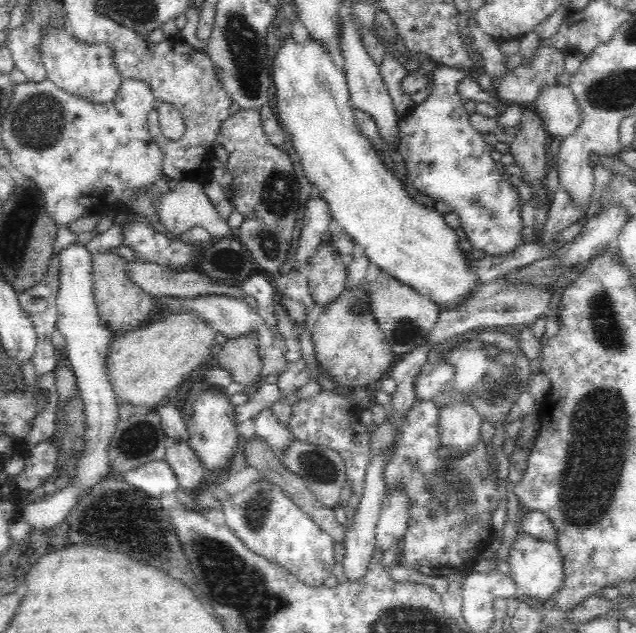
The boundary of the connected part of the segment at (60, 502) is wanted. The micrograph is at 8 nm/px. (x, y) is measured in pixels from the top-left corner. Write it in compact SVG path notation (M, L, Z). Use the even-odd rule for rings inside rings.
M73 242L58 248L60 255L60 286L56 298L57 320L56 327L65 338L65 349L68 352L68 362L76 378L76 386L83 399L85 407L85 446L83 454L77 462L76 472L72 480L63 489L57 489L54 494L45 495L39 502L31 504L21 512L31 529L47 530L57 526L69 510L105 476L109 475L108 444L113 434L118 418L118 404L114 397L111 383L108 381L105 361L111 341L116 334L110 332L99 318L93 294L93 267L91 254L85 245Z

